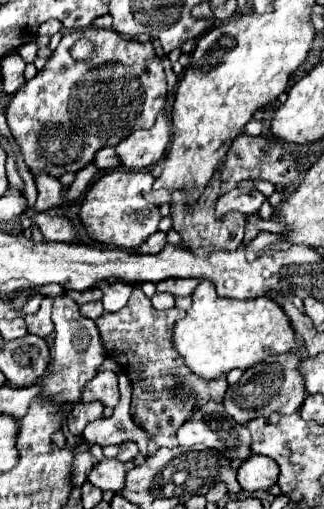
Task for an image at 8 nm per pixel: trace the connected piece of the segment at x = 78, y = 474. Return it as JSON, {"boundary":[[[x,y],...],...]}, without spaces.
{"boundary":[[[91,450],[77,452],[77,456],[75,456],[75,468],[73,468],[73,486],[81,486],[87,480],[87,476],[89,476],[89,472],[91,472],[93,466],[95,466],[95,462],[93,462]]]}

